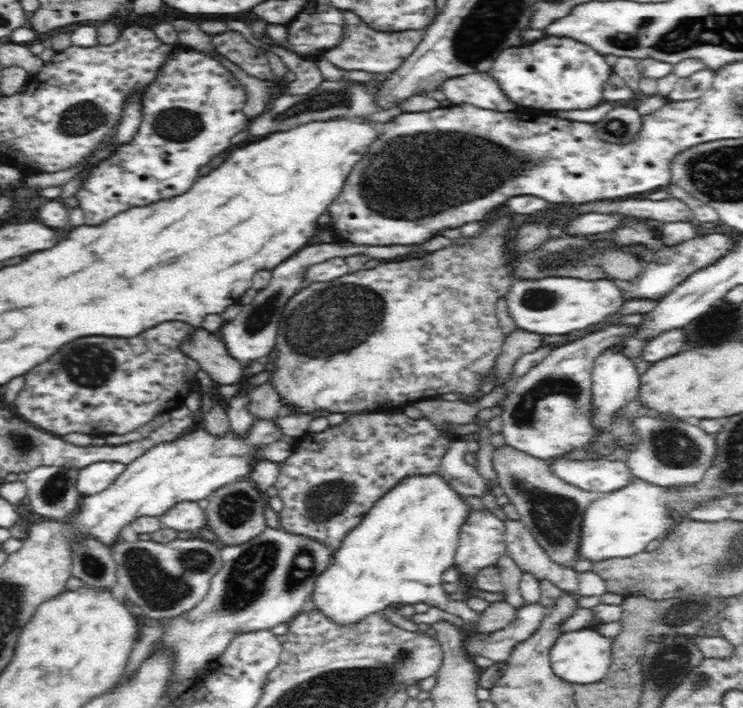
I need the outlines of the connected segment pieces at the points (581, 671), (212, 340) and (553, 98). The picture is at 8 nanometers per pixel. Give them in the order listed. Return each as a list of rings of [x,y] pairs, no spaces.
[[[595,628],[564,632],[550,651],[550,662],[555,674],[572,684],[589,685],[597,683],[609,674],[613,664],[613,646],[616,638],[602,636]]]
[[[202,327],[196,329],[194,340],[185,346],[185,352],[199,362],[201,369],[219,385],[238,385],[242,382],[244,363],[230,355],[228,347],[214,333]]]
[[[554,35],[531,44],[503,50],[489,70],[519,109],[526,110],[526,106],[532,106],[532,110],[538,108],[540,112],[586,110],[602,102],[602,90],[612,74],[612,68],[594,47],[572,38],[556,38]]]

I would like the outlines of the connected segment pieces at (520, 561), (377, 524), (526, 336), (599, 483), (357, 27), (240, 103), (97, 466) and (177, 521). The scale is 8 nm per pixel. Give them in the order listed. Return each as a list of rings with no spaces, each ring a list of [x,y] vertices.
[[[507,519],[504,524],[507,554],[522,573],[533,574],[540,581],[550,580],[563,593],[579,590],[577,572],[552,562],[522,522]]]
[[[436,472],[426,477],[406,478],[400,485],[394,486],[380,501],[376,502],[373,508],[366,513],[366,516],[361,519],[359,525],[346,533],[342,542],[340,542],[340,546],[333,550],[331,564],[317,576],[316,583],[314,584],[311,595],[312,600],[314,600],[314,608],[318,609],[318,612],[322,613],[322,616],[326,617],[326,620],[330,621],[330,624],[334,624],[335,628],[356,628],[362,621],[366,621],[372,616],[377,616],[378,613],[382,613],[382,610],[386,610],[386,608],[396,610],[405,604],[420,604],[420,602],[424,602],[424,604],[429,604],[430,606],[438,606],[440,610],[446,610],[450,614],[455,614],[461,617],[467,625],[476,622],[480,618],[480,614],[470,609],[465,602],[460,603],[459,601],[450,600],[448,594],[442,588],[444,582],[441,577],[450,566],[455,564],[455,554],[459,545],[461,526],[466,522],[466,518],[468,518],[469,509],[470,507],[465,503],[463,497],[456,493],[456,491],[450,490],[450,487],[446,486],[446,483],[442,481],[442,477],[438,477]]]
[[[515,328],[512,334],[505,338],[502,352],[498,355],[496,362],[498,375],[502,376],[502,379],[506,379],[521,356],[535,352],[542,346],[544,346],[544,336]]]
[[[566,457],[548,461],[552,473],[562,481],[600,495],[611,493],[632,482],[636,476],[621,460],[569,460]]]
[[[355,14],[346,15],[342,40],[338,46],[322,53],[334,66],[344,70],[362,70],[362,72],[393,73],[414,52],[422,40],[423,32],[405,30],[401,33],[386,33],[370,28],[360,17]]]
[[[184,47],[178,52],[180,54],[173,54],[172,60],[164,66],[164,72],[157,81],[146,89],[137,135],[128,144],[112,152],[107,159],[100,161],[75,196],[88,226],[98,226],[130,208],[184,194],[196,182],[198,170],[214,156],[228,150],[232,146],[230,138],[234,134],[248,128],[249,119],[243,111],[246,91],[238,79],[222,63],[210,56]]]
[[[120,462],[94,463],[79,469],[79,490],[84,496],[102,492],[108,488],[125,470],[127,464]]]
[[[190,500],[174,504],[159,519],[163,524],[178,532],[197,532],[207,524],[205,510],[198,503]]]

